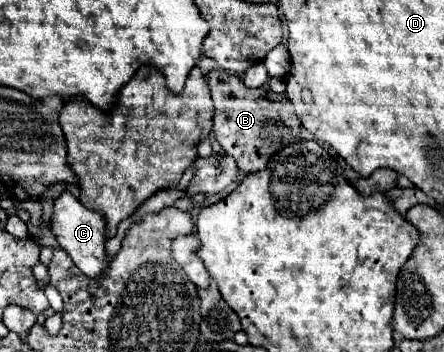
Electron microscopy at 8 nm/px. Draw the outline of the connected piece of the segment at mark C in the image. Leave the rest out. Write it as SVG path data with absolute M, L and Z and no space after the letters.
M61 192L55 198L51 212L51 232L59 242L59 246L71 256L71 260L83 274L97 278L109 266L109 258L105 256L107 238L105 238L103 216L97 212L89 212L71 192Z

